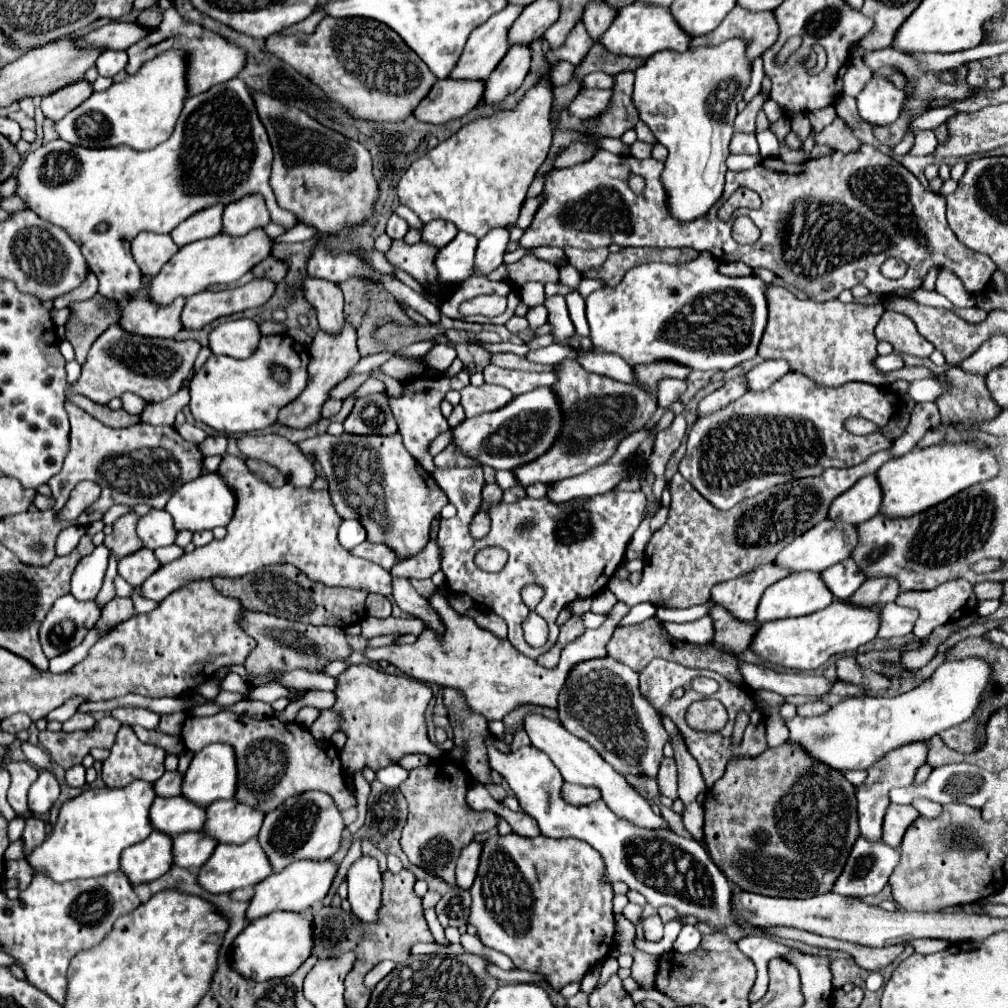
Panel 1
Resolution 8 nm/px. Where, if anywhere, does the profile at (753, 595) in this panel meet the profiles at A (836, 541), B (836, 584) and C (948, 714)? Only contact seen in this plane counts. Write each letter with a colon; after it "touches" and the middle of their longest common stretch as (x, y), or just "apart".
A: touches (782, 567)
B: apart
C: apart

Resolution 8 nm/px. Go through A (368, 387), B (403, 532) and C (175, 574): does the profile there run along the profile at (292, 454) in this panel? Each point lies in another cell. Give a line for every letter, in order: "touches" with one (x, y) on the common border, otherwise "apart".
A: apart
B: touches (299, 449)
C: touches (295, 485)

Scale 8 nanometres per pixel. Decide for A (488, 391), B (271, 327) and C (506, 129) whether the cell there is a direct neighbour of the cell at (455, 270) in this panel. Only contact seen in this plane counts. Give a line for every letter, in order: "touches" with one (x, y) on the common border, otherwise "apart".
A: apart
B: apart
C: touches (469, 233)

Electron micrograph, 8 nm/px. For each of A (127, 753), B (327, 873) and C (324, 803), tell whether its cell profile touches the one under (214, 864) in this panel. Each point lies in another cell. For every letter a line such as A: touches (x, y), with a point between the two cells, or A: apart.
A: apart
B: touches (263, 879)
C: touches (265, 854)

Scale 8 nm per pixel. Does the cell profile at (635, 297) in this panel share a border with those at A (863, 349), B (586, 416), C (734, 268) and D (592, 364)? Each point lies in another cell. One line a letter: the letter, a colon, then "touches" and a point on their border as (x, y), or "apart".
A: touches (767, 319)
B: touches (665, 359)
C: touches (731, 276)
D: touches (614, 354)

